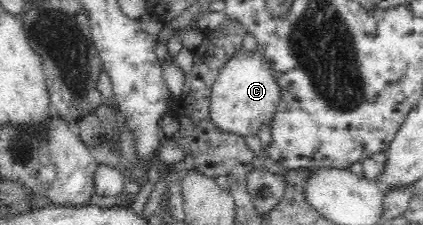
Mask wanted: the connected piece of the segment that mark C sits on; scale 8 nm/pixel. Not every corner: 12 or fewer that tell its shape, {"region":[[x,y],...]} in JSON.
{"region":[[238,49],[210,94],[216,128],[272,127],[280,86],[259,49]]}

